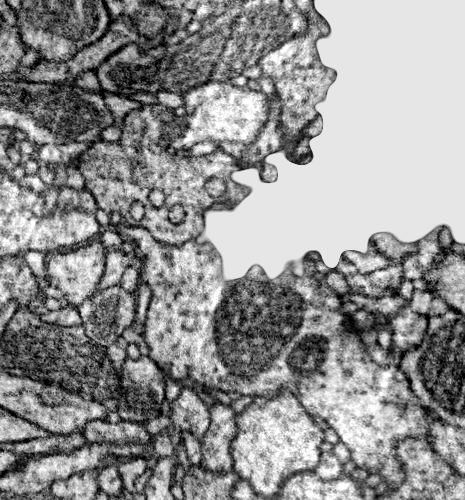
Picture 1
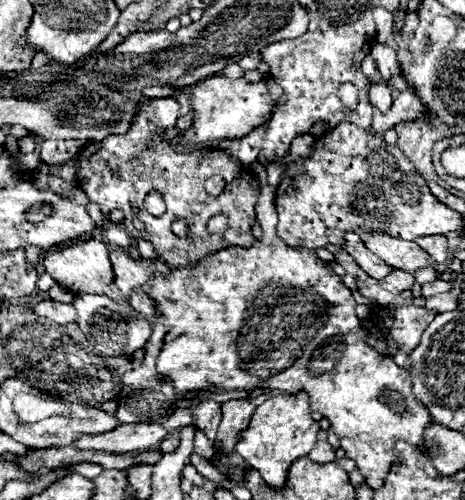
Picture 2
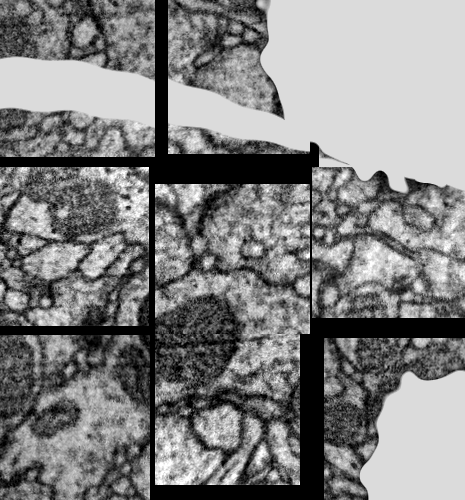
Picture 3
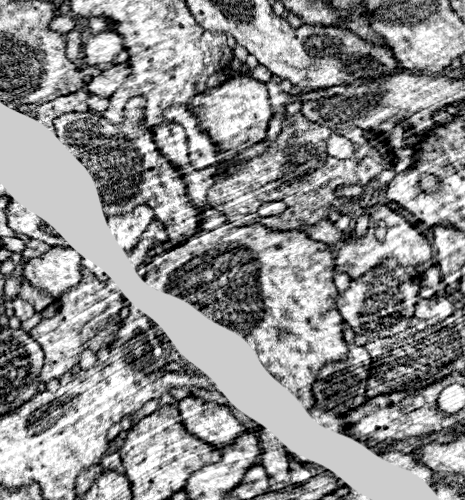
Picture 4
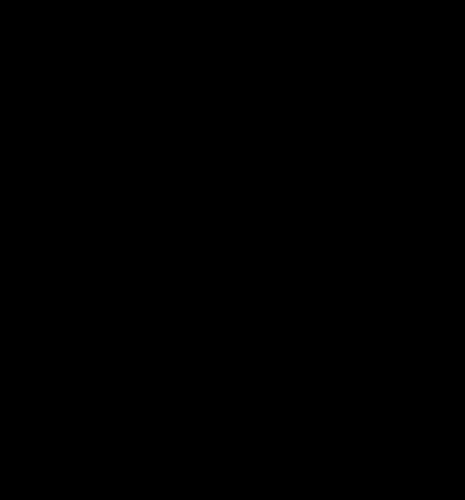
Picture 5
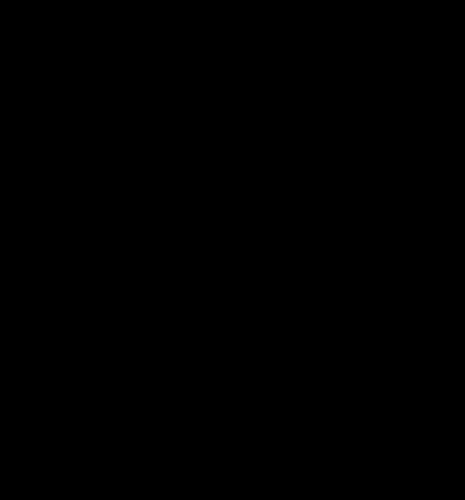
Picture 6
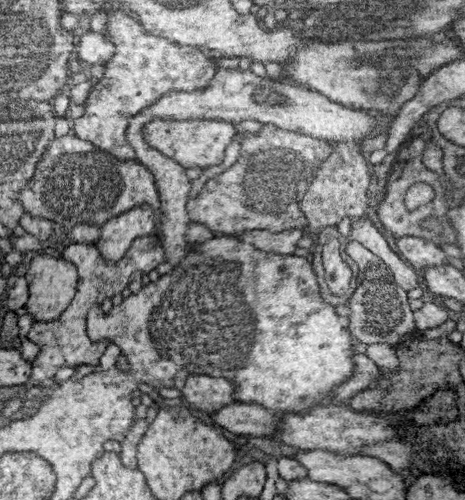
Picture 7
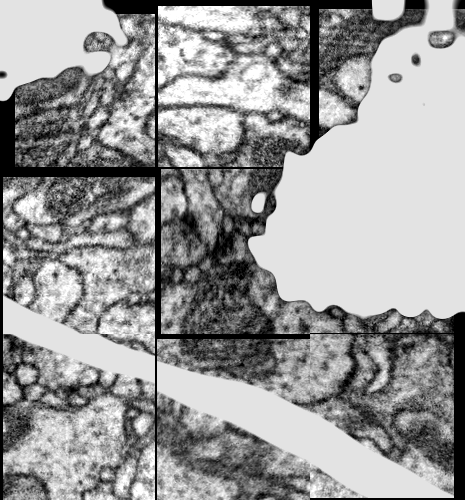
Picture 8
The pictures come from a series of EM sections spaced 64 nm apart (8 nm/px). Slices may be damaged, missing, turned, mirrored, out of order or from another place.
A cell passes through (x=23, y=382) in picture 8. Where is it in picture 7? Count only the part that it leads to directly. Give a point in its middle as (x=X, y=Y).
(x=30, y=351)

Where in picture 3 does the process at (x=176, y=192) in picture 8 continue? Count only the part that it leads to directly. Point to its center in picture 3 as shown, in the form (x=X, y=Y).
(x=105, y=251)

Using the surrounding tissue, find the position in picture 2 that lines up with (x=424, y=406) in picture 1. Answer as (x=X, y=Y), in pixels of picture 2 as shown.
(x=413, y=401)

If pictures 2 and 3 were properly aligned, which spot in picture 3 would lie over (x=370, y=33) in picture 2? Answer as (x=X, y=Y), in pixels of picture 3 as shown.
(x=95, y=11)

